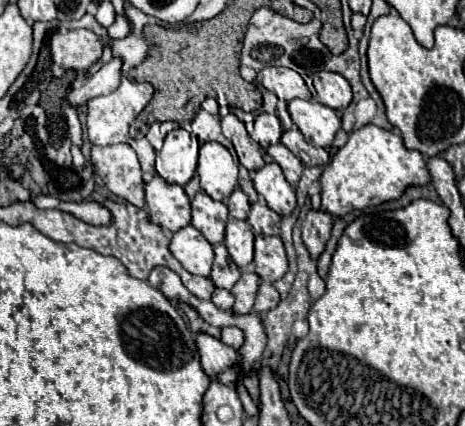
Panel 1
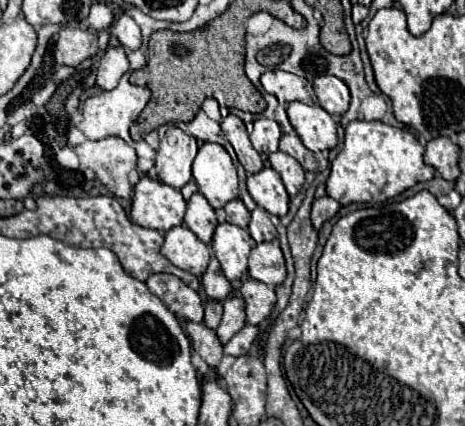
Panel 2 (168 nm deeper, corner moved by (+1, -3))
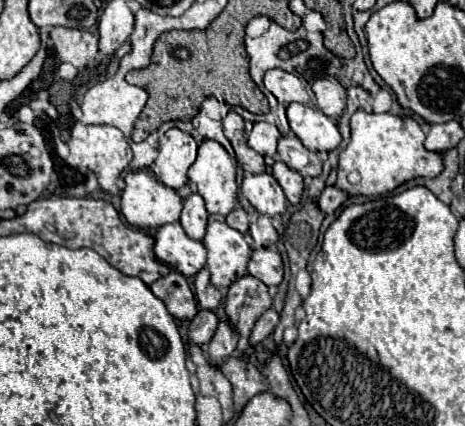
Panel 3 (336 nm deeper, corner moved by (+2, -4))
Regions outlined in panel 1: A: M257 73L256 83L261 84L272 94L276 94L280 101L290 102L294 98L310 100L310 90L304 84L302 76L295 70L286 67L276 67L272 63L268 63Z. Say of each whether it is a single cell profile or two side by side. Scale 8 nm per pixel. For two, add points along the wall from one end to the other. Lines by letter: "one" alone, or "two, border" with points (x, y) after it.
A: one

